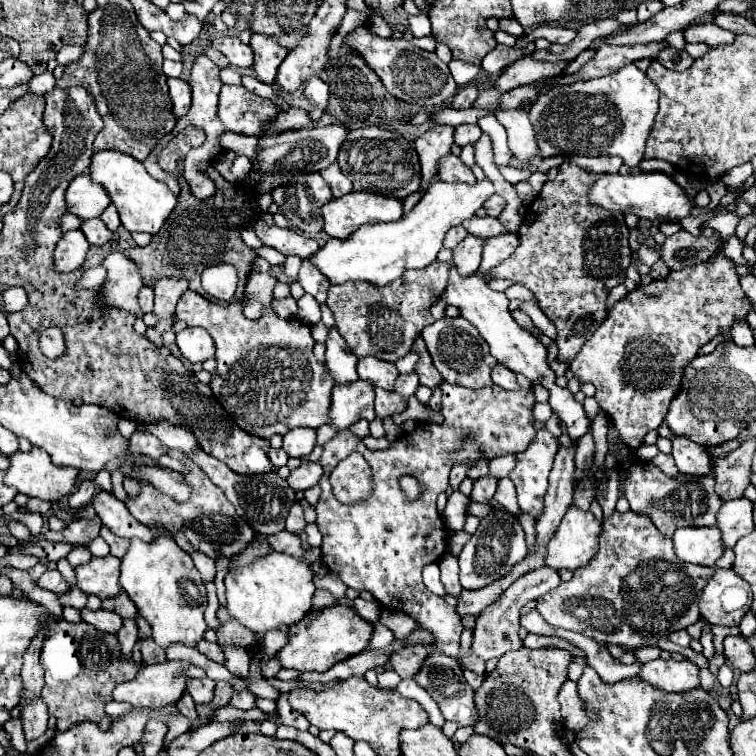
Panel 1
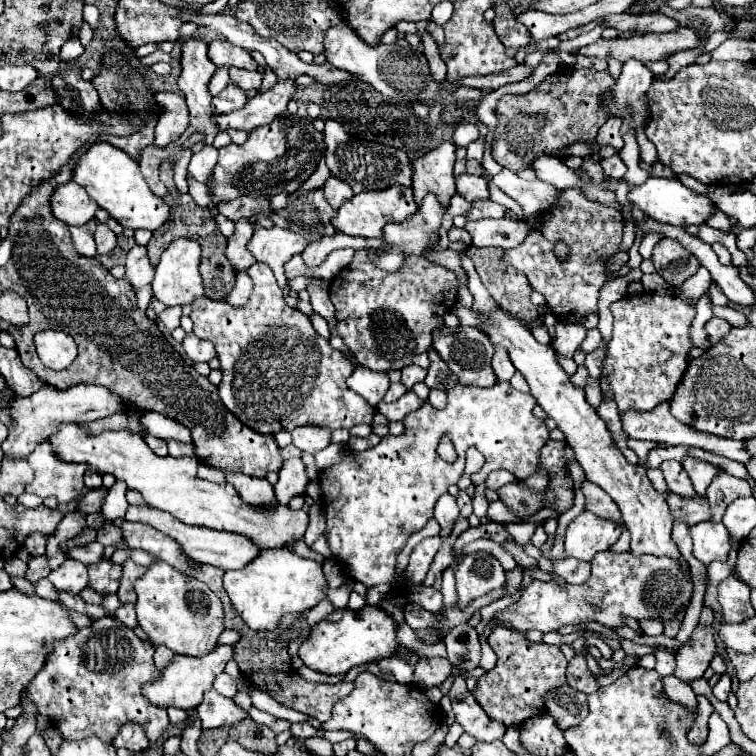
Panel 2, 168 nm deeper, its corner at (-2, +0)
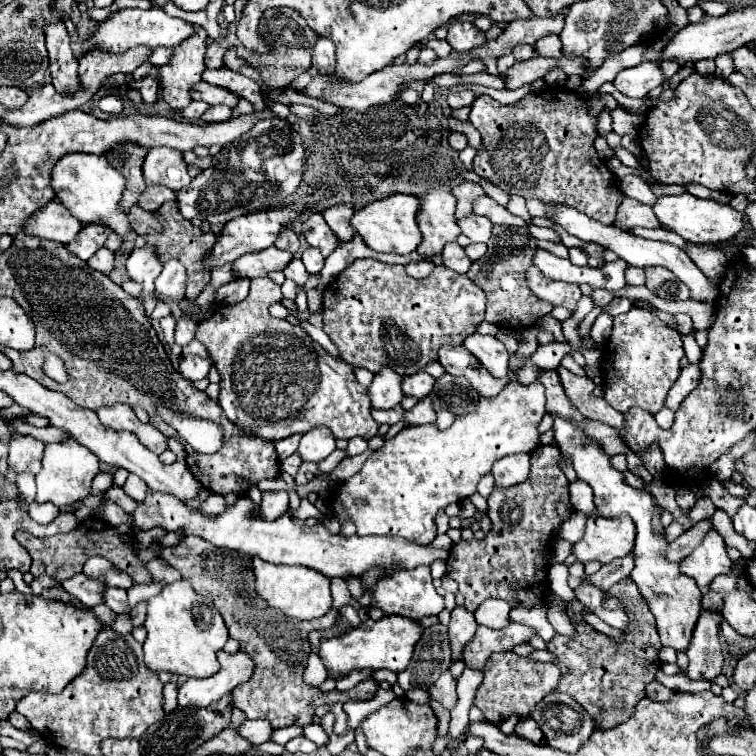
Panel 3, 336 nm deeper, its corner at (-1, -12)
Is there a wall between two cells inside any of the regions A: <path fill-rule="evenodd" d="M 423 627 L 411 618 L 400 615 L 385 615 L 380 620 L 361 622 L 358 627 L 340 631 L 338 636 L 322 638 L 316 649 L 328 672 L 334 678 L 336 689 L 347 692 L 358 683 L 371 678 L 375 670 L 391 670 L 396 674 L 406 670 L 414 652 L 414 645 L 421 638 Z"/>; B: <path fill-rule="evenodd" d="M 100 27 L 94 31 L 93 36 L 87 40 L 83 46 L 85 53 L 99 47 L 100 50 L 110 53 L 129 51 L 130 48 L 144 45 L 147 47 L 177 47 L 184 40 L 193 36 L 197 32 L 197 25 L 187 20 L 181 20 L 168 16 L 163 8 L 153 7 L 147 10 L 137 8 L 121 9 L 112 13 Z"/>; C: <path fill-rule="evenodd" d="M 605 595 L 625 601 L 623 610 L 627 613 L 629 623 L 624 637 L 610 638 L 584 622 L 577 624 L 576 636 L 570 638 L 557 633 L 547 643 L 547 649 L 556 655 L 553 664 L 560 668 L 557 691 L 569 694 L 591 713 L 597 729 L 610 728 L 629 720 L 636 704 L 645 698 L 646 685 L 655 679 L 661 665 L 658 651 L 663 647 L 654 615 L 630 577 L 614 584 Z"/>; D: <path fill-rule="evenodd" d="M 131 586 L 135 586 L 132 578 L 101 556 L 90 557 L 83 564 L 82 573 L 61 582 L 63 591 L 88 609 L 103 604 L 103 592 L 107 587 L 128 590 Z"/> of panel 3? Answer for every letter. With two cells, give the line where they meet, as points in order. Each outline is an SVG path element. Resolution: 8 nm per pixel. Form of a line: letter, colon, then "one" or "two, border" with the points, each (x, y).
A: two, border (374, 671), (367, 668), (353, 669), (335, 680)
B: one
C: one
D: two, border (82, 573), (91, 578), (99, 578), (107, 586)

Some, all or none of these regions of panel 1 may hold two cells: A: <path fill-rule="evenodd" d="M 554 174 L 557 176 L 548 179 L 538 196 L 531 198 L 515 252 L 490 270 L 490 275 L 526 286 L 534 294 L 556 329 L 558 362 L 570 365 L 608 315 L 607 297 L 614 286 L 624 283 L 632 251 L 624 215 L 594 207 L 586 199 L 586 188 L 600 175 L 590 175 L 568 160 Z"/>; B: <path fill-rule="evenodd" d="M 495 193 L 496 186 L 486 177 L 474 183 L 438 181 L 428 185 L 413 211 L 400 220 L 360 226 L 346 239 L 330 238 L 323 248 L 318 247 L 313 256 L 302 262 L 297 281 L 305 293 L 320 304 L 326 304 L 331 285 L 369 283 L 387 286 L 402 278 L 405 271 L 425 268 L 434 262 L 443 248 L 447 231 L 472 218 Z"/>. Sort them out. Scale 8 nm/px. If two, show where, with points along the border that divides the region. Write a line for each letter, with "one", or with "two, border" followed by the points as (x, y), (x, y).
A: one
B: two, border (306, 261), (314, 266), (331, 284)

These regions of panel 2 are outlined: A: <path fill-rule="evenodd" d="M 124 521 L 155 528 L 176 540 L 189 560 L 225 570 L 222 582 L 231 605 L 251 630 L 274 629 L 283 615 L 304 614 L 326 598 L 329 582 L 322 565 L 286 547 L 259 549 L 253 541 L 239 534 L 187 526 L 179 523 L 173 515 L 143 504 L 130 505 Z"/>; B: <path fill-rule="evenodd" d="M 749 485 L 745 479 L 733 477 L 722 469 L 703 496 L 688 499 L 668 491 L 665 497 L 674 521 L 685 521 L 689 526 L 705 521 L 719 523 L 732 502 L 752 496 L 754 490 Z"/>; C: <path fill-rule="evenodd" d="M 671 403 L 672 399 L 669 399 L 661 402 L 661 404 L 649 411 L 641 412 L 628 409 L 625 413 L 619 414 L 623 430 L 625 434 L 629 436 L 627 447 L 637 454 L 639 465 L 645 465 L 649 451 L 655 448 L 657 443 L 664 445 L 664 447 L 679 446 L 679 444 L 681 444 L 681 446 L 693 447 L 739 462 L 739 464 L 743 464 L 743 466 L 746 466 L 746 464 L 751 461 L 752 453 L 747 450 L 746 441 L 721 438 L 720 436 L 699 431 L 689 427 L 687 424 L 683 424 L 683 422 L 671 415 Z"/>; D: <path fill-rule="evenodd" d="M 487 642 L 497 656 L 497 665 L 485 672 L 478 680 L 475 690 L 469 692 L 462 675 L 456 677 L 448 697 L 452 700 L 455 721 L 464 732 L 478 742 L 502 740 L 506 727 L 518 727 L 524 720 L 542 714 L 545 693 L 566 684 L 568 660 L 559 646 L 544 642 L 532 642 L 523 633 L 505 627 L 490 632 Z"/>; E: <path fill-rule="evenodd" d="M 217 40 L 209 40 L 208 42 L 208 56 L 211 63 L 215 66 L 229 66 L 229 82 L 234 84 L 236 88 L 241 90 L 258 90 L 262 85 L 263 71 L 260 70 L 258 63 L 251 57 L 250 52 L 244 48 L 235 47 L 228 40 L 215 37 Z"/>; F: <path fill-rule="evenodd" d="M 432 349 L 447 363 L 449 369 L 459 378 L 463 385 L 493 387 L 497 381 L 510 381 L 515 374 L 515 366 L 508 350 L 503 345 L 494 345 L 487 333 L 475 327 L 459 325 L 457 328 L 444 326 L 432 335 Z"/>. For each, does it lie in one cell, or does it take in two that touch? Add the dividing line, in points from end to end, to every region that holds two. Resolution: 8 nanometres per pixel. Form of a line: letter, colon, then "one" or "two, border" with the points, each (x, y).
A: two, border (261, 549), (243, 567), (225, 571)
B: two, border (703, 495), (707, 500), (710, 520)
C: two, border (629, 438), (651, 440), (656, 444)
D: two, border (472, 692), (472, 696), (478, 705), (491, 718), (500, 721), (505, 727)
E: two, border (230, 67), (245, 69), (260, 70)
F: two, border (494, 345), (491, 366), (498, 380)

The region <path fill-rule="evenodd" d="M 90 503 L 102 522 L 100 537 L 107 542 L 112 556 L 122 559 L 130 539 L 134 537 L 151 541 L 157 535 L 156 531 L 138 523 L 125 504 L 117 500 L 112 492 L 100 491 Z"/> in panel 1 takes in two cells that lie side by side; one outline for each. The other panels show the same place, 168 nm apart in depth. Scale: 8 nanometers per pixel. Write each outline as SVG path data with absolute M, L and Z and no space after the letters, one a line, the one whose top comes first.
M100 491L93 496L90 503L95 508L96 516L101 520L102 526L106 526L114 536L120 536L128 541L134 537L151 541L157 535L156 531L138 523L125 504L117 500L112 492Z
M102 526L100 537L107 542L111 549L110 554L122 559L122 557L126 554L126 549L128 549L130 541L125 538L121 538L120 536L114 536L113 533L106 528L106 526Z

